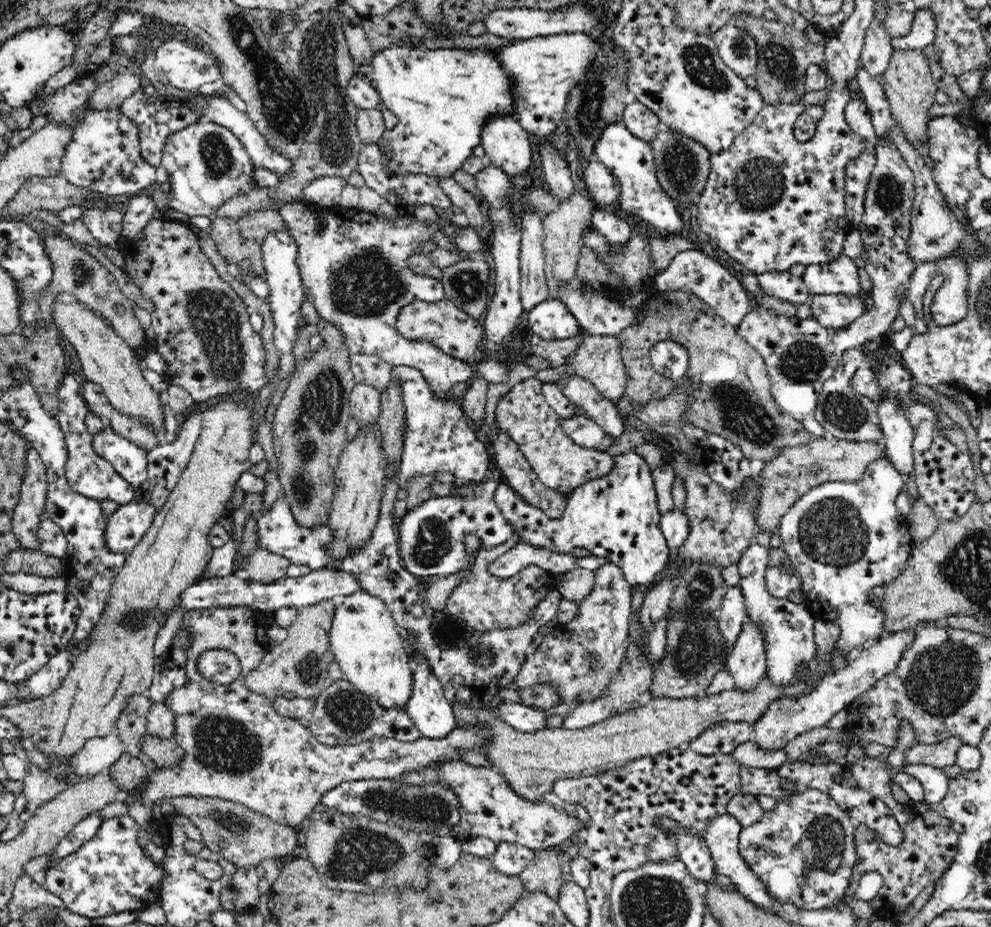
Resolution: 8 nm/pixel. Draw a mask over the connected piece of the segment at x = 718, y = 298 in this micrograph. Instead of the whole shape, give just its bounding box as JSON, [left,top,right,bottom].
[648,248,753,328]

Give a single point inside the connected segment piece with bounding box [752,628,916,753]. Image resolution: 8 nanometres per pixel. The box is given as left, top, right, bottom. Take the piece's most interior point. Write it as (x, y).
(785, 719)

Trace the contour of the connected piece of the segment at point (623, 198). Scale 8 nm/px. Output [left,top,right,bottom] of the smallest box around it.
[593,121,684,236]

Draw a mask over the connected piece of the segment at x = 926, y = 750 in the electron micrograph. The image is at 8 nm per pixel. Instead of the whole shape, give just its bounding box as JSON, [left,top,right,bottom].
[905,737,962,768]

